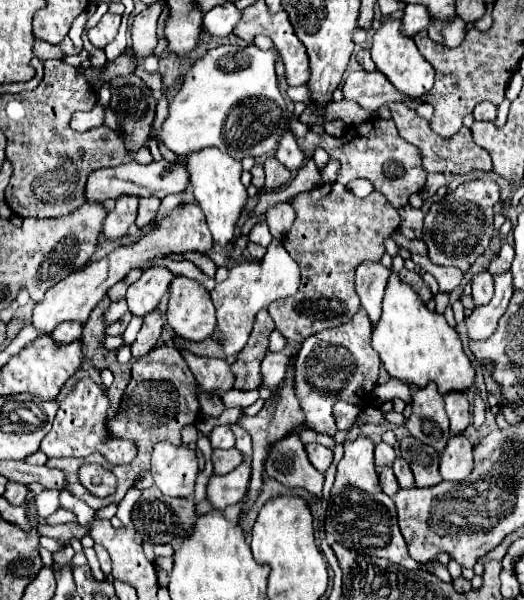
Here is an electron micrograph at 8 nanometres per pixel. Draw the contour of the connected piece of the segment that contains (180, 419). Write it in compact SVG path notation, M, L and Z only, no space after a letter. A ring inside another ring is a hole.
M168 345L156 347L148 355L144 355L142 359L134 361L134 365L132 365L132 379L130 379L130 383L126 387L126 393L124 393L118 417L116 417L116 421L108 421L108 427L110 427L110 431L114 435L124 437L124 439L136 439L136 445L140 447L136 459L130 465L112 467L110 463L106 463L104 457L94 453L94 455L88 455L84 459L70 459L70 457L48 459L46 465L48 467L72 467L72 495L82 499L82 501L86 501L90 507L100 509L100 507L106 507L110 503L120 503L122 497L126 495L126 491L134 485L134 479L140 473L150 469L152 447L158 441L170 441L172 445L180 445L182 443L180 441L180 429L184 425L196 423L198 413L200 413L198 383L196 383L194 375L190 373L186 361L180 357L180 351L176 347L168 347ZM84 463L98 463L102 467L112 469L112 473L118 477L118 491L108 495L108 497L96 497L86 487L82 487L82 483L78 479L78 467L84 465Z

